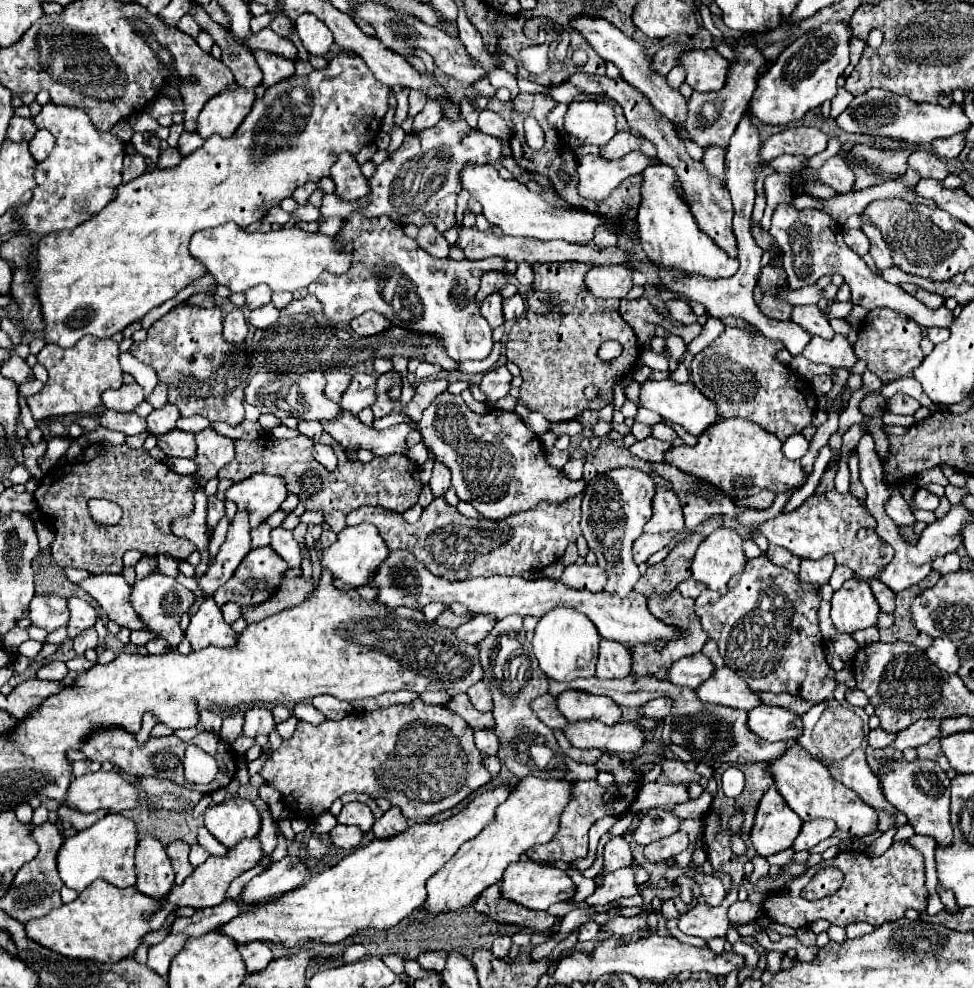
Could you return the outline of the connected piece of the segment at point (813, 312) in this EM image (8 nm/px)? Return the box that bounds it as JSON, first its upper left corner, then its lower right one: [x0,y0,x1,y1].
[792,306,834,340]

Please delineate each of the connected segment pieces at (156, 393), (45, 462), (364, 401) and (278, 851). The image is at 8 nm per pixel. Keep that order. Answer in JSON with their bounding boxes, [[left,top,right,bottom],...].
[[146,382,166,408],[39,437,71,476],[340,374,376,414],[270,828,288,864]]

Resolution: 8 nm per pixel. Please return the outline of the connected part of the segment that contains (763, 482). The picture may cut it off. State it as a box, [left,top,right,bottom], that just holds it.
[666,418,806,500]

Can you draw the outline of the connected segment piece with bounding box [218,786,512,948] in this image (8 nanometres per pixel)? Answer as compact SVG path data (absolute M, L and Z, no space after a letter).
M498 786L476 796L464 810L438 824L414 824L392 840L372 840L344 856L336 866L312 876L304 886L268 902L262 908L240 912L218 930L236 944L270 942L286 948L300 940L338 944L362 930L386 930L410 916L426 902L426 880L436 874L454 852L482 832L492 816L508 798L510 786Z

